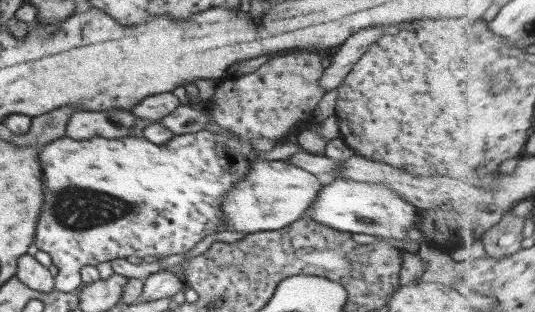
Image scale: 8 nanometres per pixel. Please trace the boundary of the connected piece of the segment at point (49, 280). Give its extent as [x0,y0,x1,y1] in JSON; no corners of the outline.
[16,253,55,293]

